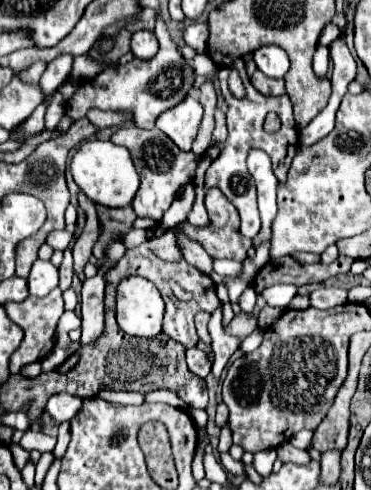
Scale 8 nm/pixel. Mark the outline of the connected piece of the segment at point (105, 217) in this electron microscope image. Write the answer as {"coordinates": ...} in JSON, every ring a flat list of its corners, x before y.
{"coordinates":[[95,206,97,214,99,214,99,222,101,222,101,236,93,248,93,254,97,260,105,258,105,250,109,246,109,242,113,240,121,240,135,222,135,210,131,206,123,206,123,208,107,208,107,206]]}

